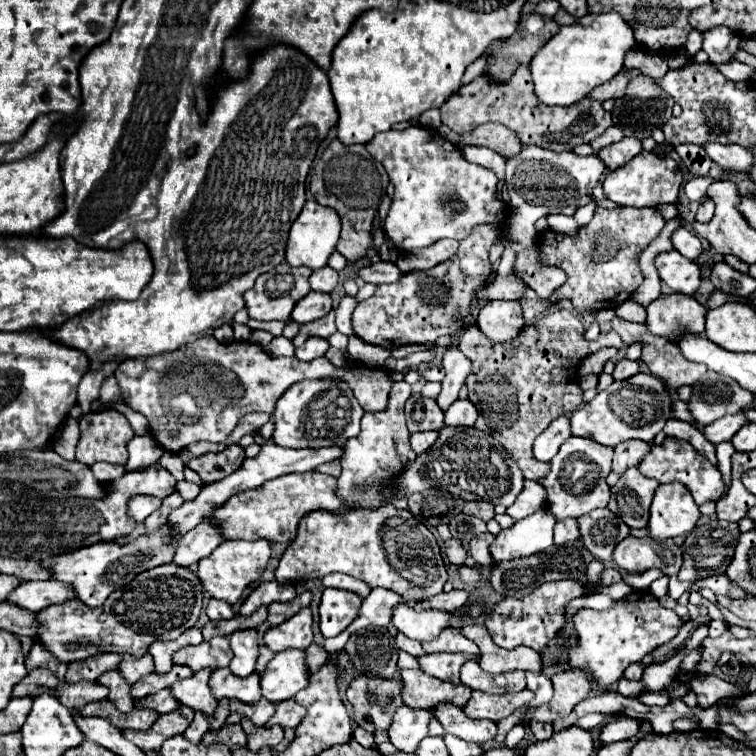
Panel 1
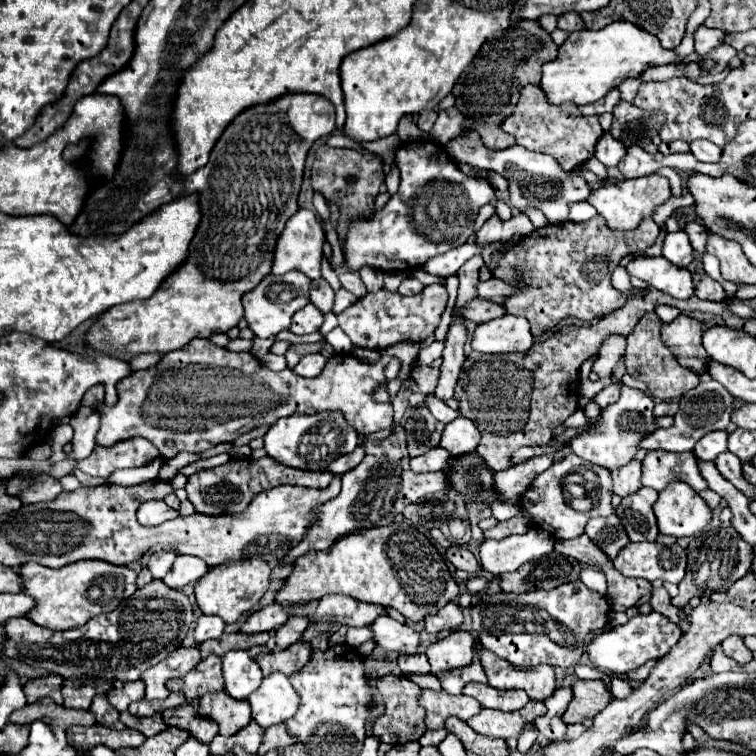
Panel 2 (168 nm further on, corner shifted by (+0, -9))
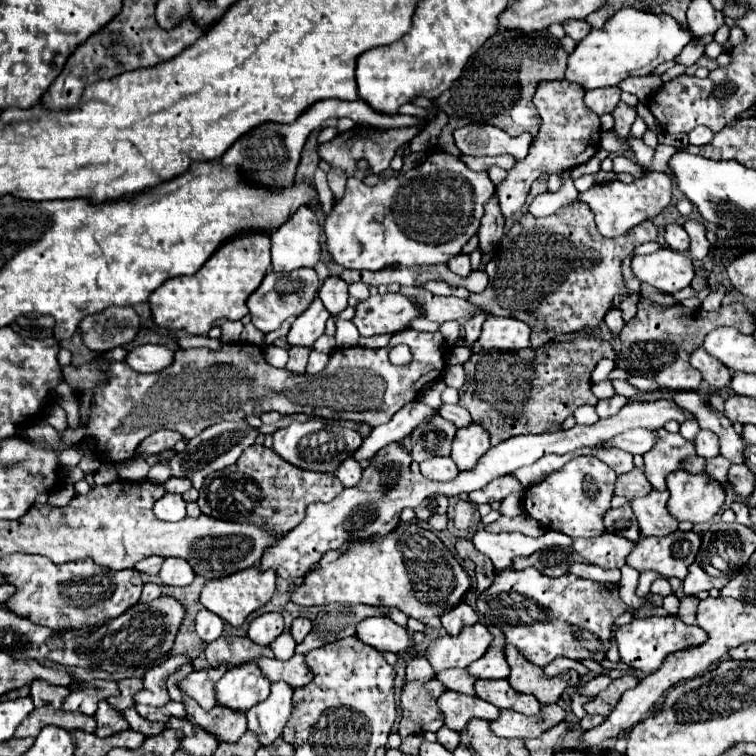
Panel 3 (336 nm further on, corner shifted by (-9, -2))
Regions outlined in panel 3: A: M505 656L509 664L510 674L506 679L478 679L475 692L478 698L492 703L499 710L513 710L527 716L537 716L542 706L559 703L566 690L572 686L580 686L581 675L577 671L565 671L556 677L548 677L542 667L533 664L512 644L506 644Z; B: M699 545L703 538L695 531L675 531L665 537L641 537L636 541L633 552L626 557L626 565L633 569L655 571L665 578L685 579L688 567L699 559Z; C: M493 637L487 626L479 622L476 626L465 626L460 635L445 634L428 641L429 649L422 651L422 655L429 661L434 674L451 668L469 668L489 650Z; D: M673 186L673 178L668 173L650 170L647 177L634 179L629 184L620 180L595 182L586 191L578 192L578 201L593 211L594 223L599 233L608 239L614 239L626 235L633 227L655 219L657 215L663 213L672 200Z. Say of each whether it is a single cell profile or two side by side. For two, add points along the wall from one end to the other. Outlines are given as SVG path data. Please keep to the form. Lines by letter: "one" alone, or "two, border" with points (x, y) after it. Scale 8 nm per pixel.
A: two, border (506, 679), (514, 690), (531, 694), (541, 706)
B: one
C: one
D: one

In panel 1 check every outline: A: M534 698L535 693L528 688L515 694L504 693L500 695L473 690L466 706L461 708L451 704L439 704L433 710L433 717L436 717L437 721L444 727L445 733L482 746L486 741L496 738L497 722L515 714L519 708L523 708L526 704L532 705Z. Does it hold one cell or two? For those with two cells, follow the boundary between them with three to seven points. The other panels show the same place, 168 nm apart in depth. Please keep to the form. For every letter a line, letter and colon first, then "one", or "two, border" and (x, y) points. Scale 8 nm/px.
A: two, border (463, 708), (463, 712), (472, 719), (489, 719), (496, 722)

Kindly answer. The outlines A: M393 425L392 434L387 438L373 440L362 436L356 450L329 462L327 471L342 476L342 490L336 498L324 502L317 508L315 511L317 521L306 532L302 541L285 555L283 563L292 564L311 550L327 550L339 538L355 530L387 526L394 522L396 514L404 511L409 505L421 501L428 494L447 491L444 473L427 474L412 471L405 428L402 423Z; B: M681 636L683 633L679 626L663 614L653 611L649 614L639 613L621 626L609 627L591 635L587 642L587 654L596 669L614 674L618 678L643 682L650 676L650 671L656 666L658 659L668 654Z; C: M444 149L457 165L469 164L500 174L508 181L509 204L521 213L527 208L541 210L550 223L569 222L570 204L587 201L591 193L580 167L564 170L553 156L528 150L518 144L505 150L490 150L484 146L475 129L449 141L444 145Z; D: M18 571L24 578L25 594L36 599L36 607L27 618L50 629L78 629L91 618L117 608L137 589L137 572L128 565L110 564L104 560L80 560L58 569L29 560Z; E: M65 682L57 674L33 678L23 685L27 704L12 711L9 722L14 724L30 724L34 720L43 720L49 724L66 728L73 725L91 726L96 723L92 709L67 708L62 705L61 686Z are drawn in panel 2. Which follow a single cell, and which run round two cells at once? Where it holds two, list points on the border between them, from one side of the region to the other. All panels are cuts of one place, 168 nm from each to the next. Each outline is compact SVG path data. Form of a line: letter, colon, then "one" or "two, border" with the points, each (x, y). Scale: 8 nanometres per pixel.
A: two, border (359, 445), (364, 452), (363, 457), (357, 465), (341, 475)
B: two, border (657, 659), (652, 657), (648, 659), (640, 666), (632, 669), (626, 677)
C: one
D: one
E: two, border (27, 703), (43, 696), (49, 696), (61, 704)

